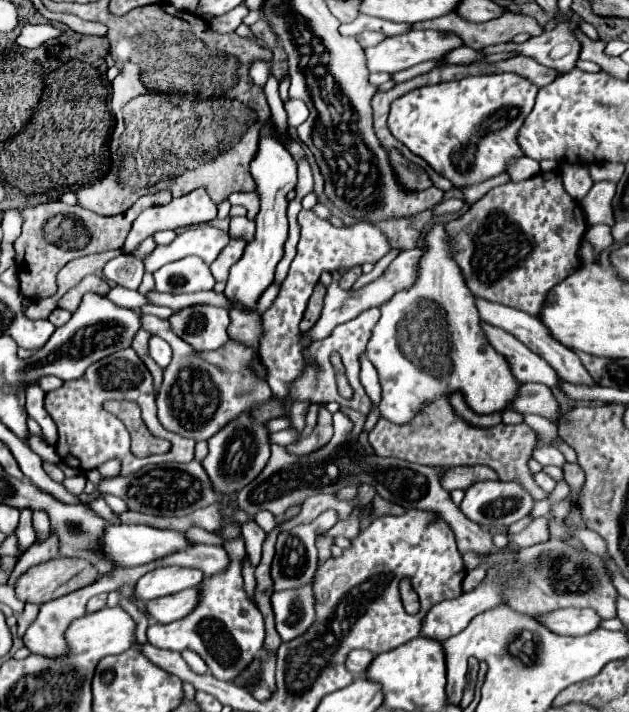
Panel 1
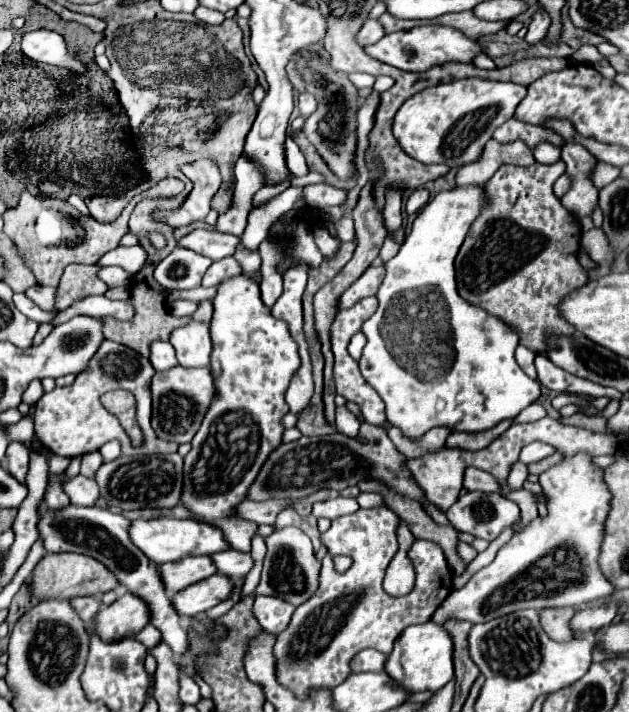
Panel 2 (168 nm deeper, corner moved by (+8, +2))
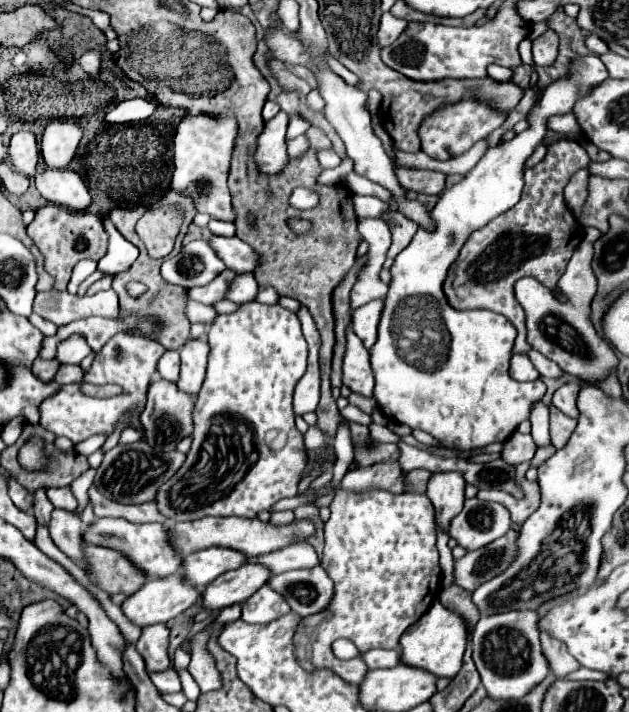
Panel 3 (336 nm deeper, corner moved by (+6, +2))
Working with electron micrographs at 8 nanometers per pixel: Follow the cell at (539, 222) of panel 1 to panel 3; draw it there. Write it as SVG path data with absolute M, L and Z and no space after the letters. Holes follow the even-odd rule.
M562 140L556 142L548 148L546 158L536 164L534 168L526 168L524 172L524 192L520 202L510 208L508 212L500 214L498 218L490 220L490 224L474 230L466 244L460 248L458 258L454 260L454 264L450 266L446 280L444 280L444 294L448 298L448 304L452 304L452 308L456 310L474 310L474 308L486 308L498 314L504 314L518 330L512 354L526 354L530 350L530 346L526 344L526 324L524 324L524 310L522 306L516 302L514 298L514 284L516 280L524 278L524 276L532 276L538 282L542 282L546 288L556 290L556 284L560 280L560 276L566 270L566 264L570 260L570 256L574 254L574 250L578 248L578 244L584 238L584 230L578 224L576 216L570 212L570 208L564 202L564 188L568 184L568 180L572 178L574 172L578 172L580 168L586 168L590 164L590 158L586 154L586 150L580 146L580 142L574 140Z

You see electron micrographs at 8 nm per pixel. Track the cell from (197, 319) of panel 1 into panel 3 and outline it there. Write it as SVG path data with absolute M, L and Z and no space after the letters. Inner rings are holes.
M188 340L180 348L182 356L182 370L178 380L178 390L196 396L206 374L206 358L208 358L208 344L206 340Z

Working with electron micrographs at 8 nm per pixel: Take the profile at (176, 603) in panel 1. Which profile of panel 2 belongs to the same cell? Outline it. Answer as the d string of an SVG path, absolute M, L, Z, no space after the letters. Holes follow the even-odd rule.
M216 574L216 576L210 576L208 580L202 580L184 588L184 592L172 594L170 600L172 600L172 606L176 606L178 616L192 618L216 606L218 602L226 600L230 596L230 590L232 590L232 580L222 574Z

